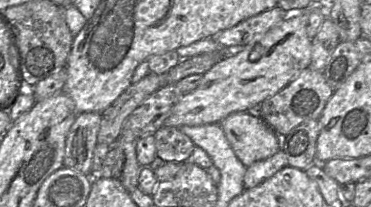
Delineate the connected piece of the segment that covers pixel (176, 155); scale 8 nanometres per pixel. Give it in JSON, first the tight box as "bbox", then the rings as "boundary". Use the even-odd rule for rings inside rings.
{"bbox":[154,125,194,162],"boundary":[[[163,125],[154,134],[157,156],[166,162],[190,161],[194,142],[177,127]]]}

